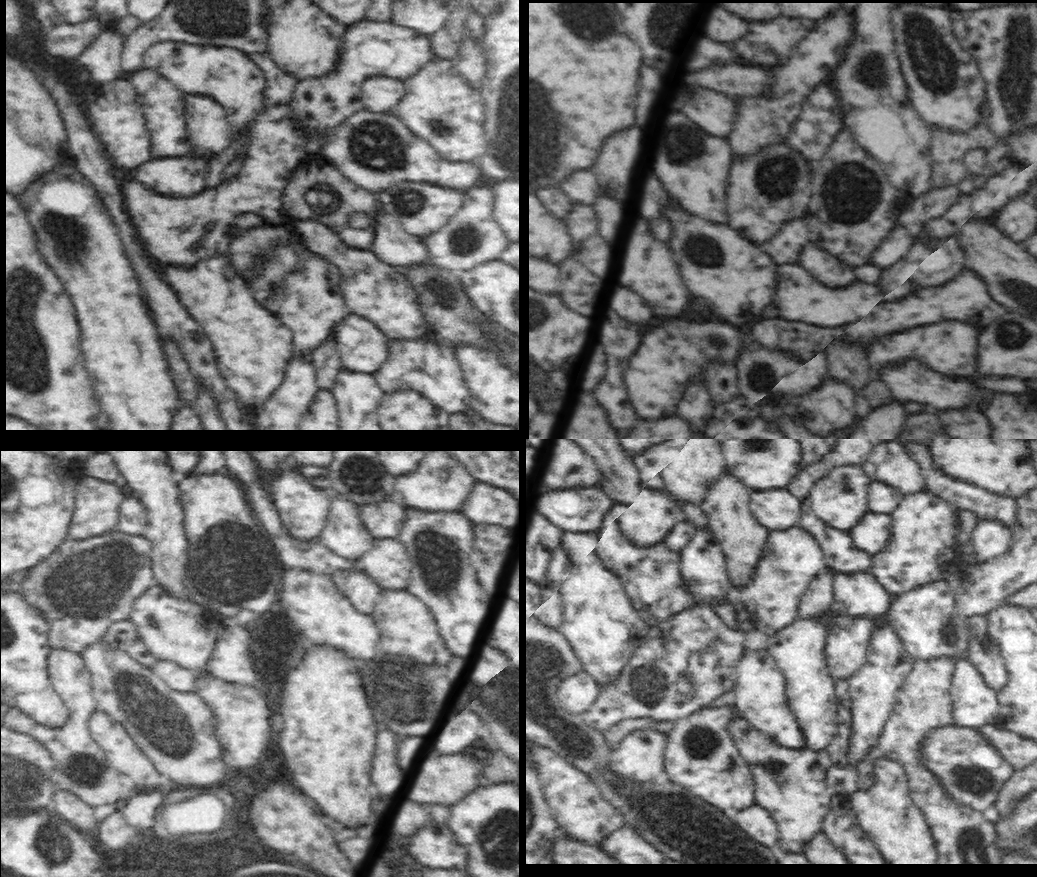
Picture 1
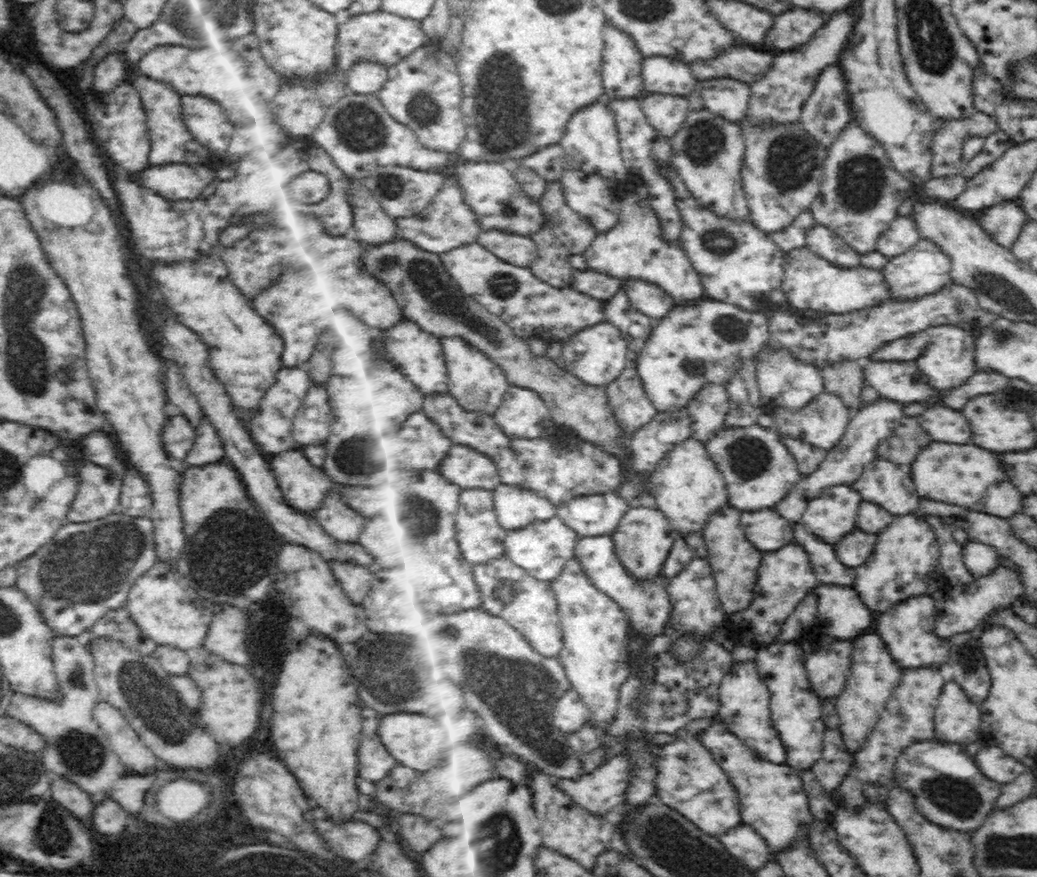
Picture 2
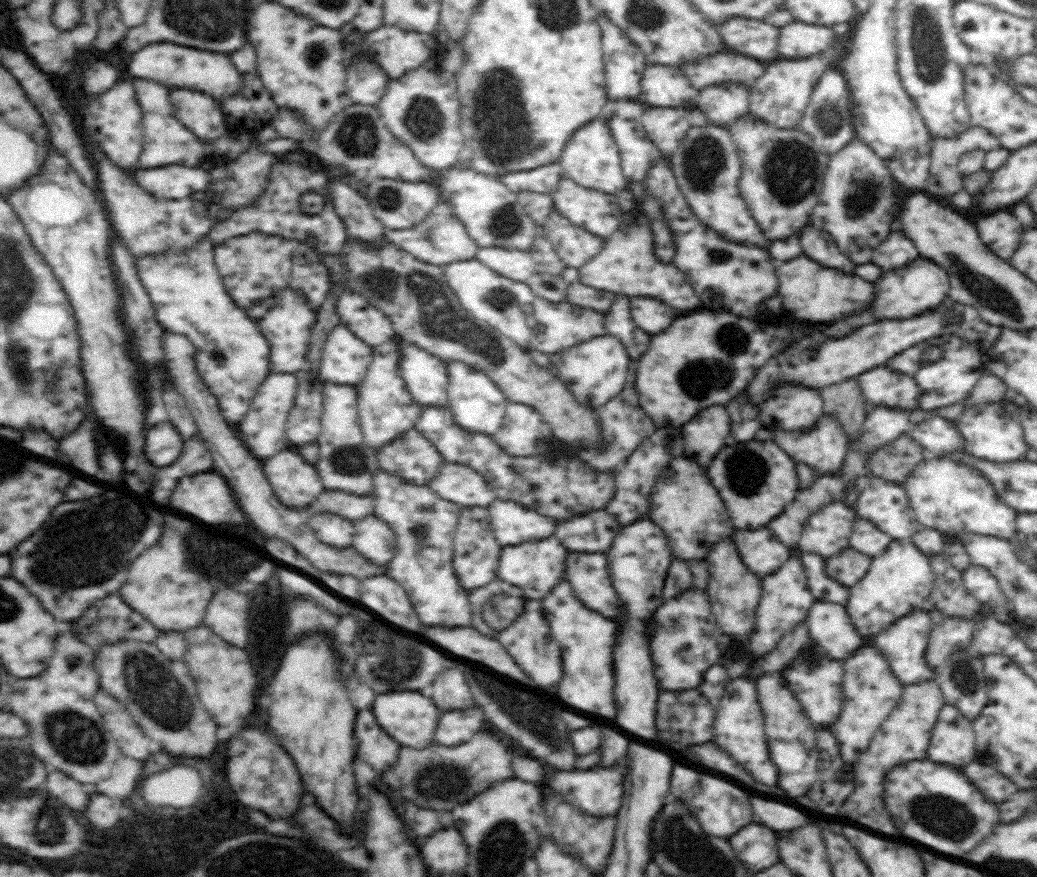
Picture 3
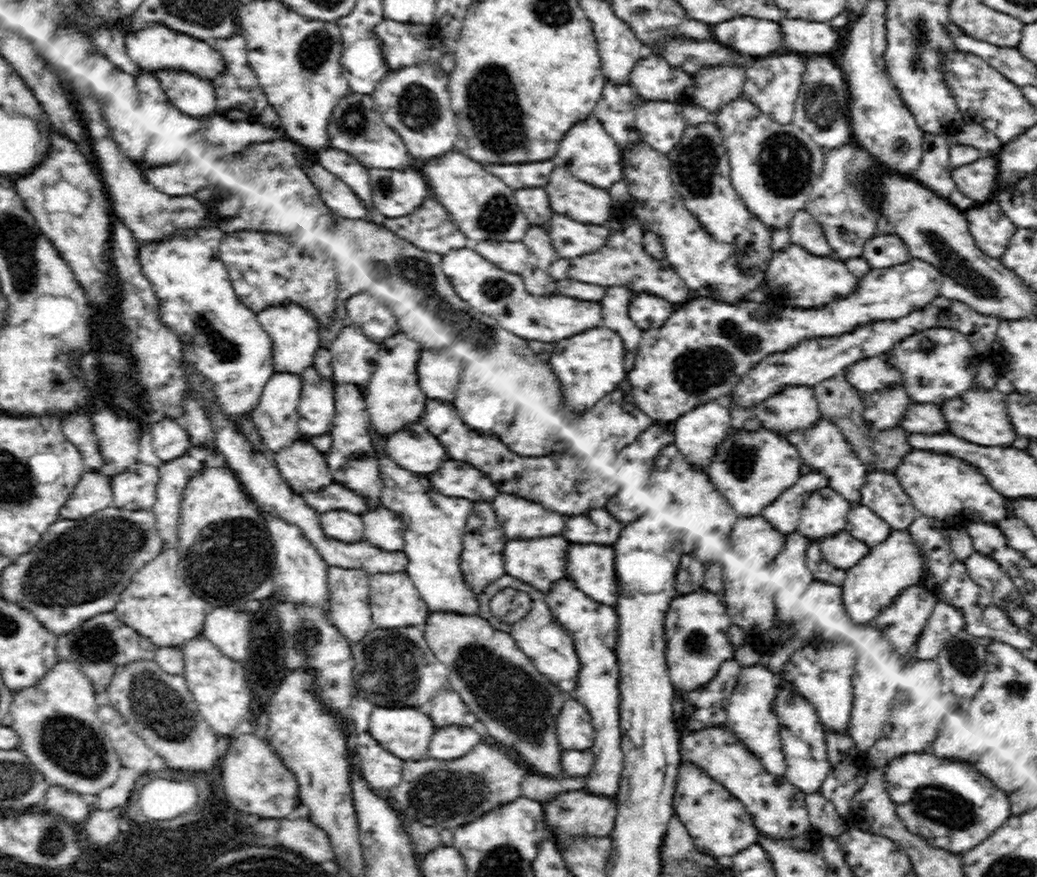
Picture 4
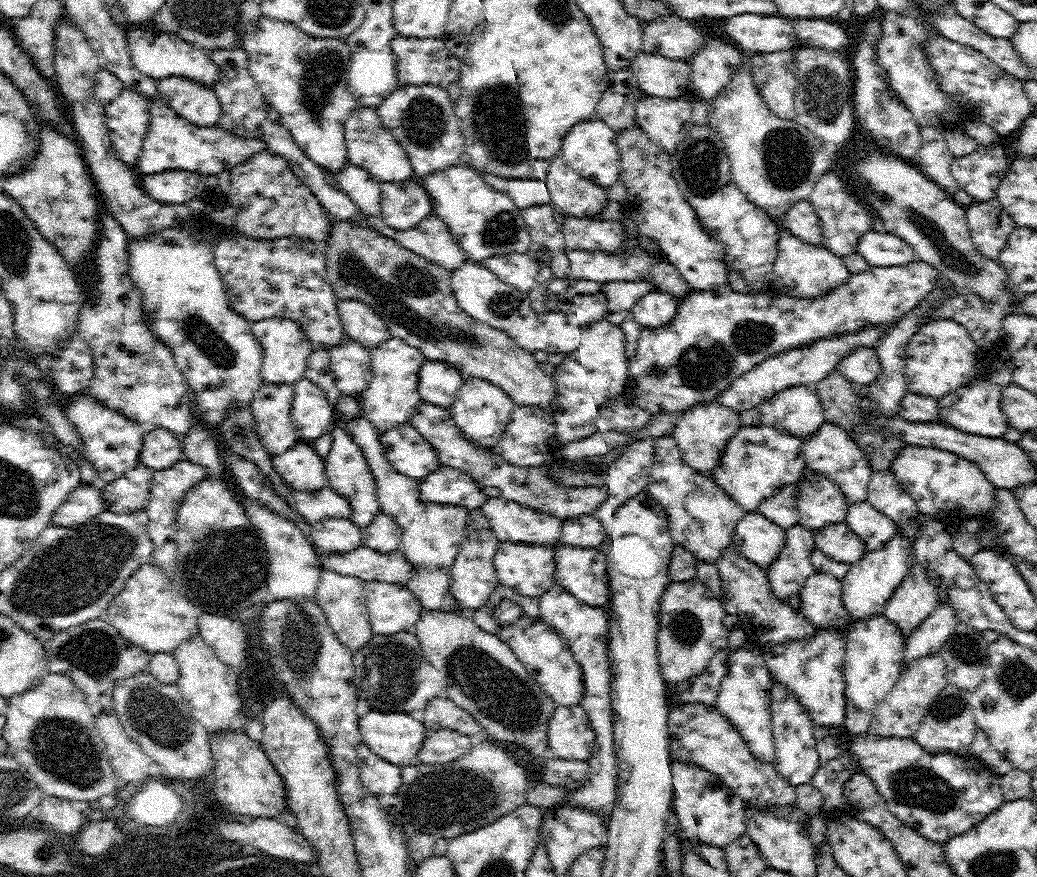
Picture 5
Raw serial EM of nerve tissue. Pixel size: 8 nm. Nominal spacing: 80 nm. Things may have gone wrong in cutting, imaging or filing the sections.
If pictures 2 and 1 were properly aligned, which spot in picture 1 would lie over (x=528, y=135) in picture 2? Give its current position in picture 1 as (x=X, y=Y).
(x=556, y=164)

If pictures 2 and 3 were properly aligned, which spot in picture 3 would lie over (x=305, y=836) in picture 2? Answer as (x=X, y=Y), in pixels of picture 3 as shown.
(x=305, y=821)

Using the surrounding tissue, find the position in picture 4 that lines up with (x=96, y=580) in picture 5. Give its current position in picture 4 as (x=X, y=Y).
(x=99, y=574)

